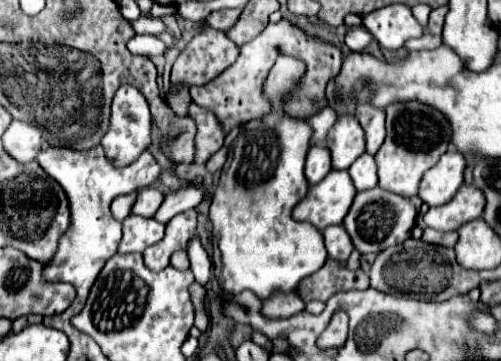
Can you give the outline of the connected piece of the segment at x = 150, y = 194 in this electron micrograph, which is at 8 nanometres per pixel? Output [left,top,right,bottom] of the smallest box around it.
[130,187,164,217]

